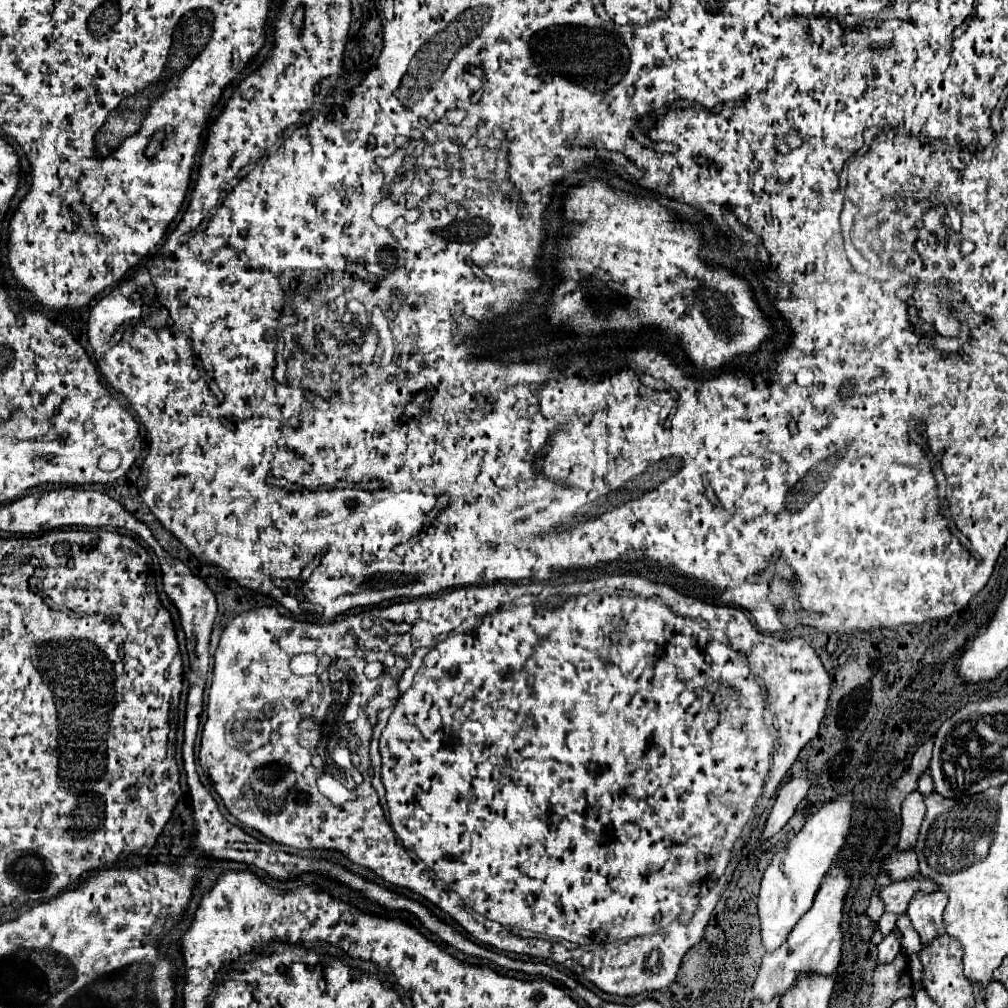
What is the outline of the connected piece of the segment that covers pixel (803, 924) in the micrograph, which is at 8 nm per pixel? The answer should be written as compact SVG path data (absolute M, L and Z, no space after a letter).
M832 867L828 877L824 879L820 891L816 893L814 905L810 911L798 921L794 931L788 935L788 941L772 953L762 957L762 965L752 985L752 999L760 1003L770 1003L776 995L788 993L802 975L832 975L838 969L840 961L840 921L842 921L842 905L846 891L850 887L848 873L842 867Z

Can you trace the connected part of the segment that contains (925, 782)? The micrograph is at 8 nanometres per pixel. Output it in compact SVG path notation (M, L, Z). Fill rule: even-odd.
M926 769L926 771L922 771L922 775L918 777L918 791L920 791L922 795L928 795L932 789L934 789L932 775L930 775L930 771Z

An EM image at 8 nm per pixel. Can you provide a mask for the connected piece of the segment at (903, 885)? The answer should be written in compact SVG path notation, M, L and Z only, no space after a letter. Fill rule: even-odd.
M904 879L904 881L894 881L886 887L880 887L880 901L884 903L884 911L888 913L904 913L906 907L908 907L908 901L912 899L912 895L916 891L926 891L926 893L932 893L936 891L936 883L932 883L930 879Z

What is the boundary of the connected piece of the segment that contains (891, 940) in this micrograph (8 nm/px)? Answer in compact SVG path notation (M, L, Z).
M890 933L890 935L884 937L882 943L878 945L878 965L894 961L898 953L900 953L900 943L898 943L898 939Z

